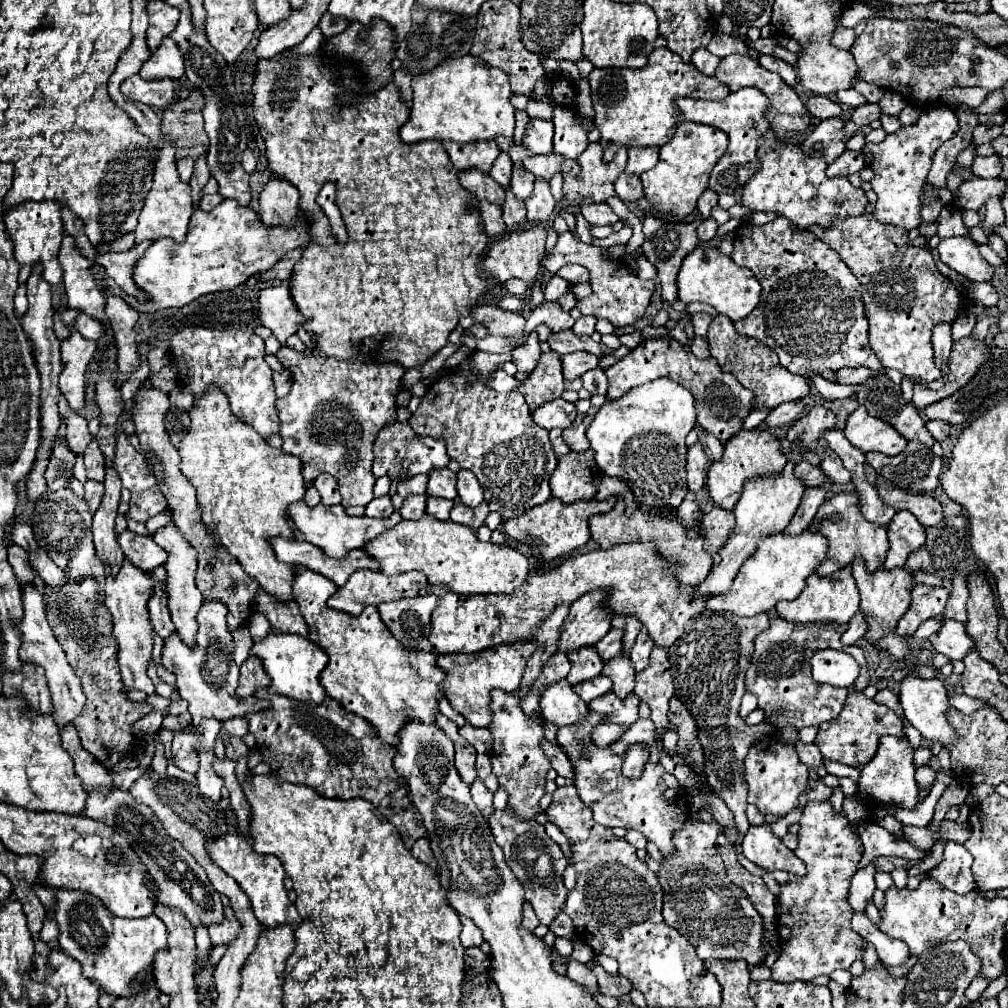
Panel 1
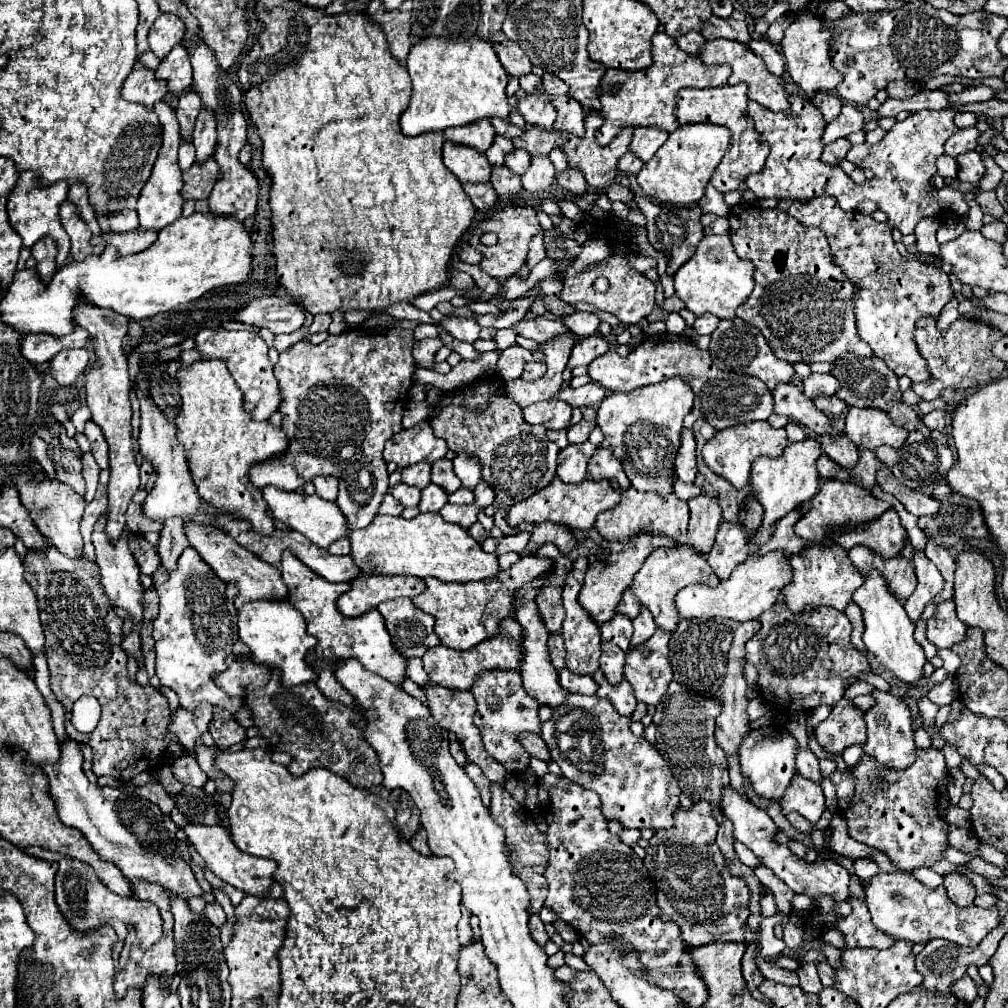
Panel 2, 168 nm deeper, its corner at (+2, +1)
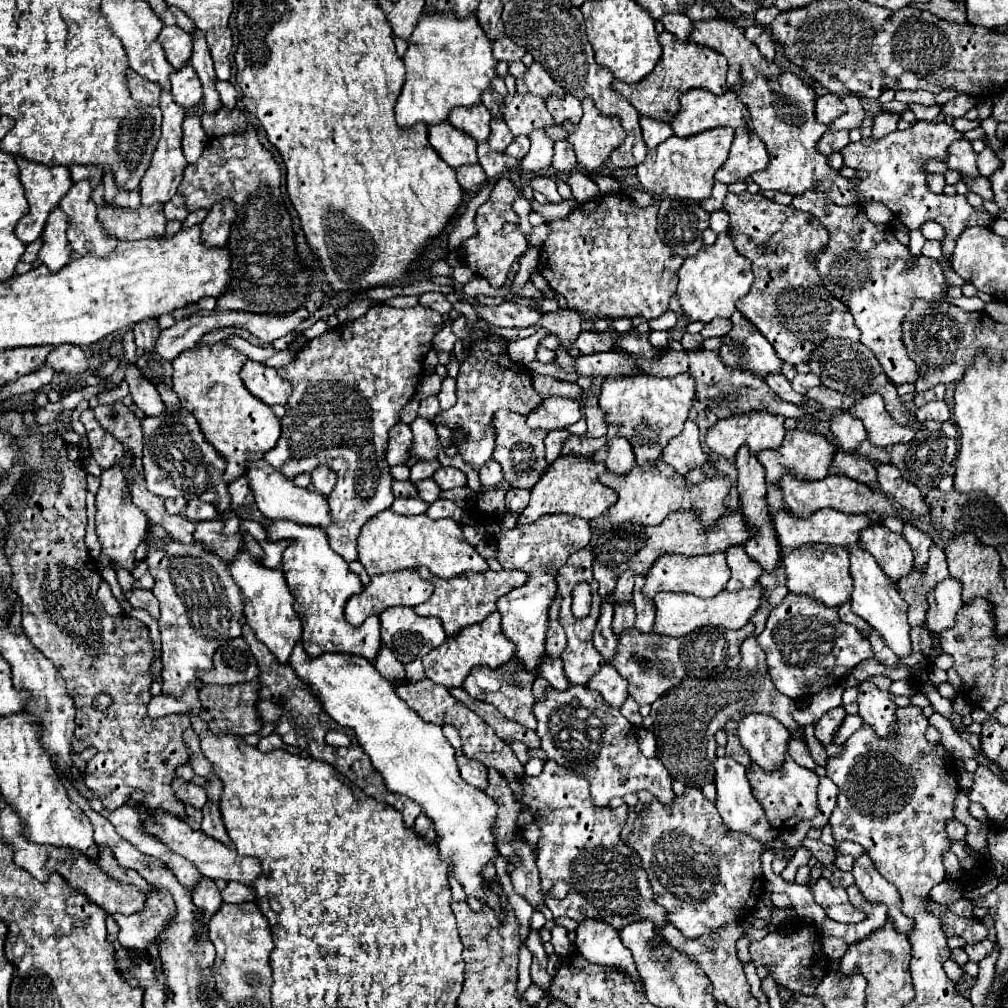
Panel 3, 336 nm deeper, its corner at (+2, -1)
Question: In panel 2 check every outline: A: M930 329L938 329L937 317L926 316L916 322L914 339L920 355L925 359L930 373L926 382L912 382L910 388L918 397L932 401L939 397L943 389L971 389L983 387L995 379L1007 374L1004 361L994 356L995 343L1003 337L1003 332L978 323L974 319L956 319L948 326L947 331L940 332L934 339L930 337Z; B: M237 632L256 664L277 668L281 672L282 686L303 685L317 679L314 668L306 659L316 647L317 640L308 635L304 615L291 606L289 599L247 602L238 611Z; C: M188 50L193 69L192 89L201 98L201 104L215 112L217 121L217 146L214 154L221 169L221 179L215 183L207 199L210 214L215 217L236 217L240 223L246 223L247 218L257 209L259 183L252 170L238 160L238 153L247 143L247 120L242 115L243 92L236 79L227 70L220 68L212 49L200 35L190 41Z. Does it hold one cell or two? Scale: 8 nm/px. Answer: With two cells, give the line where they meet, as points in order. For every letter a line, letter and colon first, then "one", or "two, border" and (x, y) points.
A: one
B: one
C: one

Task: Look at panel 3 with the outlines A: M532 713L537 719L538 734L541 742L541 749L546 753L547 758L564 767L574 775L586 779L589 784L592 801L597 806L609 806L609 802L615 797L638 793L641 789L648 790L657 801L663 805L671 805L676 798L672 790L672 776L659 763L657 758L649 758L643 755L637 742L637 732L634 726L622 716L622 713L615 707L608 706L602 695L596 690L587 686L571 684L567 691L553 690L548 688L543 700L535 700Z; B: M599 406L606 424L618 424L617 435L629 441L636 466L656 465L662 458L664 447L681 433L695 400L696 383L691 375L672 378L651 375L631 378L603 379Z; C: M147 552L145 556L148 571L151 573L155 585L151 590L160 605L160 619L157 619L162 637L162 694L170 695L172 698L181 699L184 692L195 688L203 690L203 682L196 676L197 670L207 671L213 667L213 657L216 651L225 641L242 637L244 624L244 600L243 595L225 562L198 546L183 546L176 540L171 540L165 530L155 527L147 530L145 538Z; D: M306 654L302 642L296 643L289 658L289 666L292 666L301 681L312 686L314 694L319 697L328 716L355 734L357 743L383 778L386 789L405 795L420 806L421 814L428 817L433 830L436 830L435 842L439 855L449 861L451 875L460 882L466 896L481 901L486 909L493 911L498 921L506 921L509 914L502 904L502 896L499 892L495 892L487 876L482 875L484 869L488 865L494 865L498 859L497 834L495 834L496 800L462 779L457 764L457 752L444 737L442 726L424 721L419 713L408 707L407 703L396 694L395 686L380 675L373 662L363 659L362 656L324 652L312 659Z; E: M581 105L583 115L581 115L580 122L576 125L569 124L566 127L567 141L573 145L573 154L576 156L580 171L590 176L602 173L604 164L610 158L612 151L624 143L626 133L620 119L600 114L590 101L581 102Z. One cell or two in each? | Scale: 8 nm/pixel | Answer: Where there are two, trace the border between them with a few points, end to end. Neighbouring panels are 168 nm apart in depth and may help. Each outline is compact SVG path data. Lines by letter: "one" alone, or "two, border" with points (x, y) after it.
A: one
B: one
C: one
D: one
E: one

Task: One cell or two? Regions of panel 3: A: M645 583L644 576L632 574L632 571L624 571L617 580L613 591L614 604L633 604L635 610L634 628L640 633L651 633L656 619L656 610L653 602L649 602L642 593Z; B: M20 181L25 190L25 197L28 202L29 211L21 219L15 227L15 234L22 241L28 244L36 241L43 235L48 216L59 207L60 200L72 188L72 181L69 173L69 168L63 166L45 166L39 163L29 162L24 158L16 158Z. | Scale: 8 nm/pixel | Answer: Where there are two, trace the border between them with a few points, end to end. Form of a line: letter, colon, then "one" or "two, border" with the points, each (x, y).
A: two, border (635, 574), (632, 588), (633, 603)
B: one

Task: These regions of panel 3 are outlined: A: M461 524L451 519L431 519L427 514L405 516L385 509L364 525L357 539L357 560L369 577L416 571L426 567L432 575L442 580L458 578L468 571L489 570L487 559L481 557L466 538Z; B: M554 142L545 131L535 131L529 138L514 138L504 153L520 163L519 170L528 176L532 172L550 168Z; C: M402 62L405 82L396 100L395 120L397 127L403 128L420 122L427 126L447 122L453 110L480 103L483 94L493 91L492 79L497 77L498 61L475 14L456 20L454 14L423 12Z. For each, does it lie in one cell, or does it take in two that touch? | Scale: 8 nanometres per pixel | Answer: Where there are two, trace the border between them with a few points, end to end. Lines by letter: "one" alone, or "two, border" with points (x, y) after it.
A: one
B: two, border (529, 138), (530, 146), (519, 162)
C: one

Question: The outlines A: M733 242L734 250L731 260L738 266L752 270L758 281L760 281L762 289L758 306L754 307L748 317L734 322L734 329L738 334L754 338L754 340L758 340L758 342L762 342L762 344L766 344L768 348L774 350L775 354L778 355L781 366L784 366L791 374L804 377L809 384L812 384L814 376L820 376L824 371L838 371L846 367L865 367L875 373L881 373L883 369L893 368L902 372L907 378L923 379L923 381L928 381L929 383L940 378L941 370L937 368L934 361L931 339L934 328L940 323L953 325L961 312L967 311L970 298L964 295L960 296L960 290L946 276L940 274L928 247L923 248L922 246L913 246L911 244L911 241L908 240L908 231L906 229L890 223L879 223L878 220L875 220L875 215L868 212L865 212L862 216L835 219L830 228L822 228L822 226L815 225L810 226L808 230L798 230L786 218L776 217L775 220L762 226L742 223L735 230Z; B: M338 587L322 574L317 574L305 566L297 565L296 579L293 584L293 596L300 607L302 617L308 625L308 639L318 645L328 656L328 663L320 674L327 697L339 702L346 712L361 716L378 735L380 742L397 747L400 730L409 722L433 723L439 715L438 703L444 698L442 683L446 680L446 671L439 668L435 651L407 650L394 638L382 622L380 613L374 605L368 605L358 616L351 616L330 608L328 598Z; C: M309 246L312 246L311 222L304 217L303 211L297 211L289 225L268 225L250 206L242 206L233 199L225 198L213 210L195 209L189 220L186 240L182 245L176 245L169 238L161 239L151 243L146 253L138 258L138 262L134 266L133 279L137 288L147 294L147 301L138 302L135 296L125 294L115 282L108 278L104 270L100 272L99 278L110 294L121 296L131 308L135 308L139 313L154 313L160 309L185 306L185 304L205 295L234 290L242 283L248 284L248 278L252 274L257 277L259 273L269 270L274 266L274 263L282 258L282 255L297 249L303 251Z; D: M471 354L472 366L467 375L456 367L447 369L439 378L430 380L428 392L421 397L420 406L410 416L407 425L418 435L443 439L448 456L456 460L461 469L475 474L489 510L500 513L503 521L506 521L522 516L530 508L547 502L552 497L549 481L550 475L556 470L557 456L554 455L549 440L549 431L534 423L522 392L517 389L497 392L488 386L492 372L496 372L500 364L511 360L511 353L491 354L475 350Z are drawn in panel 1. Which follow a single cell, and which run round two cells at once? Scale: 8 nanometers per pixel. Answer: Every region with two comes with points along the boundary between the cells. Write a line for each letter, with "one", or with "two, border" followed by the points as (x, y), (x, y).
A: two, border (808, 229), (838, 254), (861, 286), (860, 297), (868, 323), (869, 346), (883, 368)
B: one
C: one
D: one

